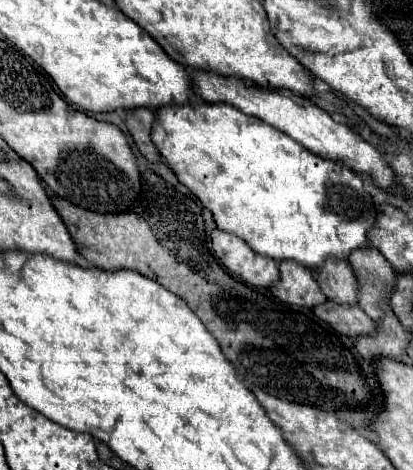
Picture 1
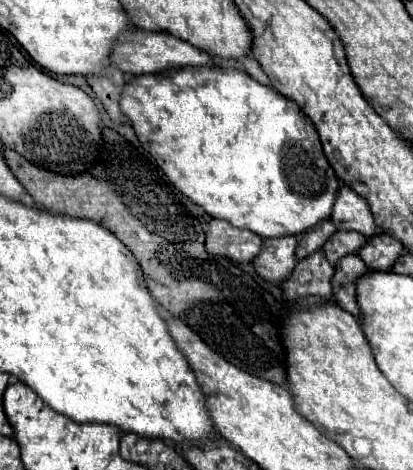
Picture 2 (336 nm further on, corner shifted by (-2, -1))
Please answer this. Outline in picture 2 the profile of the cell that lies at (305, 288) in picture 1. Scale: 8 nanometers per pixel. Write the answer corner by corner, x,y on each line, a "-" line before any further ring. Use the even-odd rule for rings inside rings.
280,236
272,240
266,238
262,242
260,254
252,260
254,270
264,280
272,280
272,282
284,280
284,276
288,276
288,272
292,272
292,268
296,266
296,258
294,258
296,244
298,244
296,236

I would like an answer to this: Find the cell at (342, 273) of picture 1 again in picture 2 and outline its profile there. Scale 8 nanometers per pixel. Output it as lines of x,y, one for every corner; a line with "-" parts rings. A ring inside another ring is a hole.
322,220
320,224
316,224
316,228
312,228
312,232
304,232
300,236
300,242
296,246
296,260
302,260
304,256
316,252
322,248
322,244
336,232
332,220

